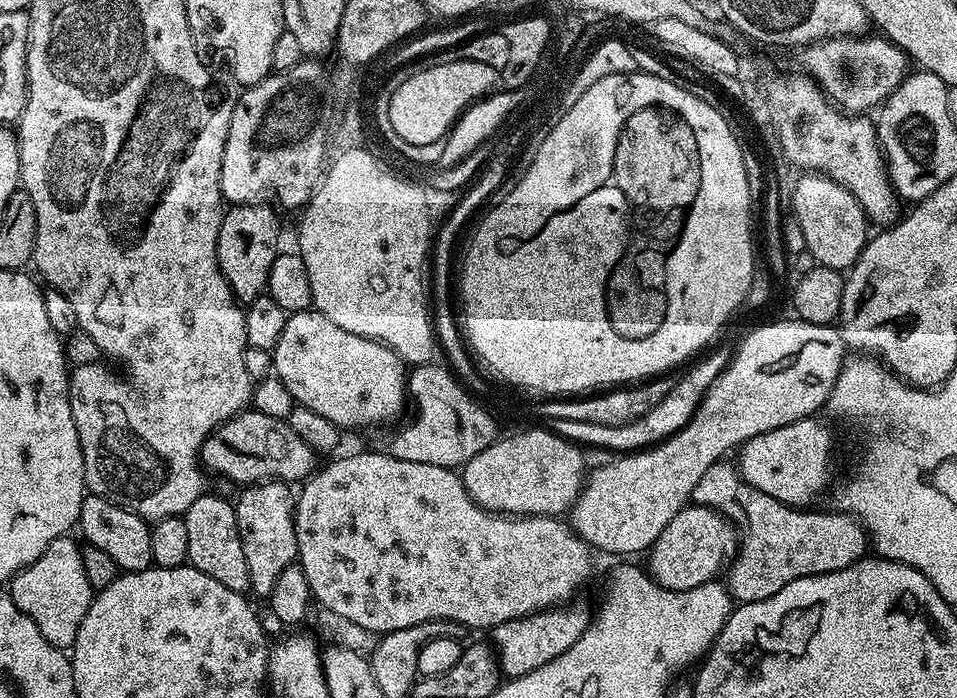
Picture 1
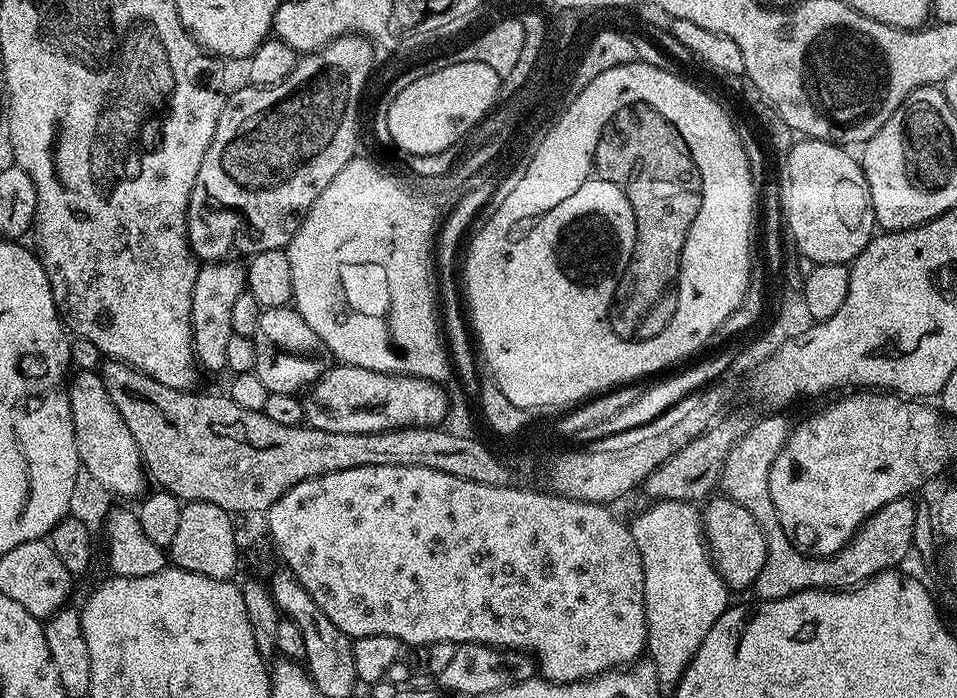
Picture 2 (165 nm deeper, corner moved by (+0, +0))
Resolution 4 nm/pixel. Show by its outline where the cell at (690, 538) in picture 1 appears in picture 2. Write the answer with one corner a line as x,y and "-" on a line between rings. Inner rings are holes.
723,494
709,499
704,506
705,508
702,508
704,534
712,563
715,564
729,589
751,589
755,585
758,574
762,574
762,566
766,566
768,543
762,526
758,526
754,514
750,514
746,506
738,506
738,502

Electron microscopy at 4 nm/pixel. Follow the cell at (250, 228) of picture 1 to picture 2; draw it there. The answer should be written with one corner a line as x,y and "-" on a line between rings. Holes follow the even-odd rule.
208,262
196,273
194,294
192,295
192,335
194,351
201,369
208,372
224,372
228,367
226,362
226,345
232,335
230,318
234,311
234,302
238,294
248,287
248,273
245,265
233,262

